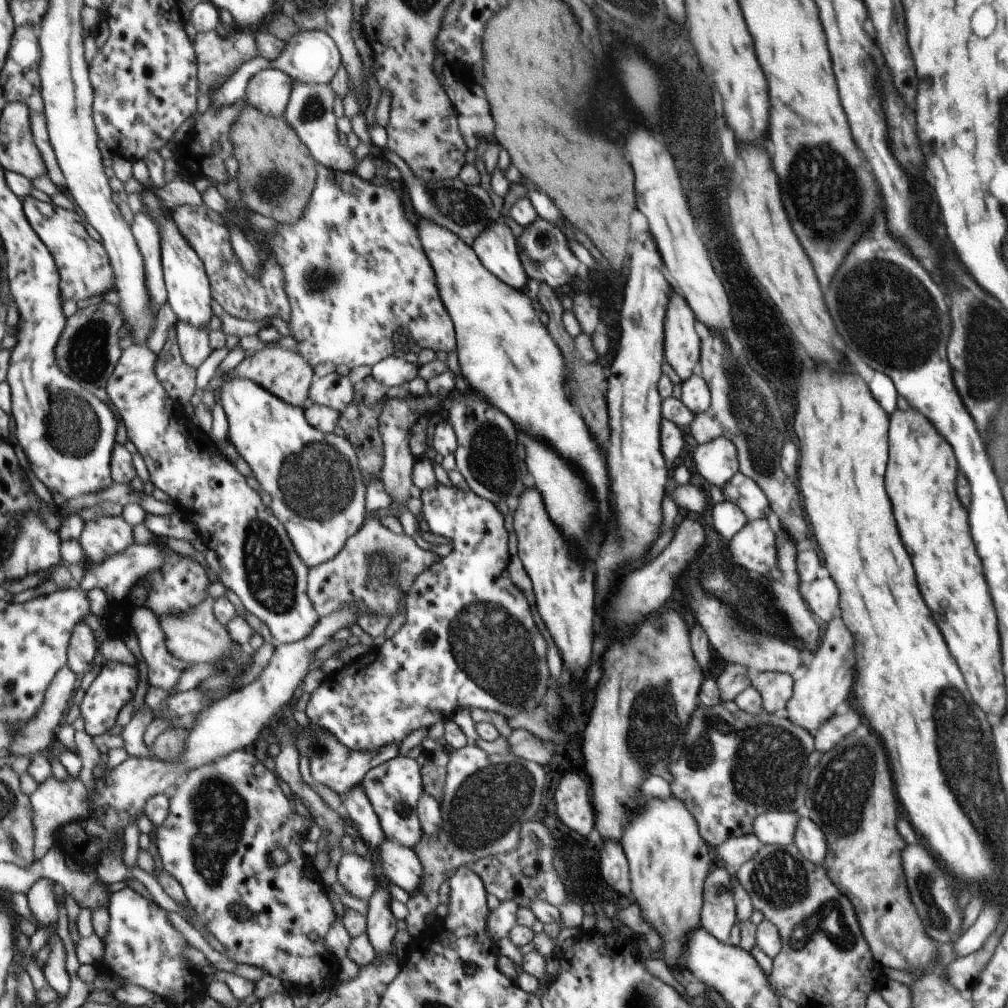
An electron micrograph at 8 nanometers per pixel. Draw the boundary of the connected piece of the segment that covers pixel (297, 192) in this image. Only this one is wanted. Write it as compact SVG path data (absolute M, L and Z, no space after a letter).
M247 104L232 128L234 157L239 162L239 188L243 191L244 201L249 208L279 223L292 225L303 218L310 205L312 192L318 182L319 162L311 154L310 148L302 141L298 132L284 117L267 116L259 109Z

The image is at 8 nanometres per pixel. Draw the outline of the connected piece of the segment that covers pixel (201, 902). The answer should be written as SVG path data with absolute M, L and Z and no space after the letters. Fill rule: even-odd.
M232 752L223 760L197 767L190 770L182 784L179 784L172 792L170 801L170 813L167 820L156 830L156 848L162 866L173 878L176 878L185 889L188 902L198 915L198 920L211 932L226 949L226 956L239 965L251 965L262 968L267 975L273 975L286 981L291 986L296 986L301 991L313 992L326 990L331 992L338 981L341 966L337 958L327 950L325 936L329 934L333 922L338 920L336 910L327 894L326 885L318 878L313 867L313 861L301 850L303 842L307 840L309 827L301 814L297 814L291 806L289 796L283 792L278 775L275 771L263 766L251 752ZM277 849L285 849L290 854L290 860L285 865L277 866L272 863L272 852Z

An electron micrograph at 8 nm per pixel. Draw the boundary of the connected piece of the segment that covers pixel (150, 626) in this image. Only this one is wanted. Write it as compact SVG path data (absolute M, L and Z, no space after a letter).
M141 608L139 622L132 624L141 640L142 656L148 666L148 680L153 686L163 690L173 690L183 676L183 670L191 666L190 662L179 660L165 646L165 632L159 624L159 618L153 610Z

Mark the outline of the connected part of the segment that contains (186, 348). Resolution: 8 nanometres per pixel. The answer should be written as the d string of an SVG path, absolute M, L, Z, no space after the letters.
M179 321L175 332L185 364L199 368L213 352L209 344L209 330L189 324L187 321Z

